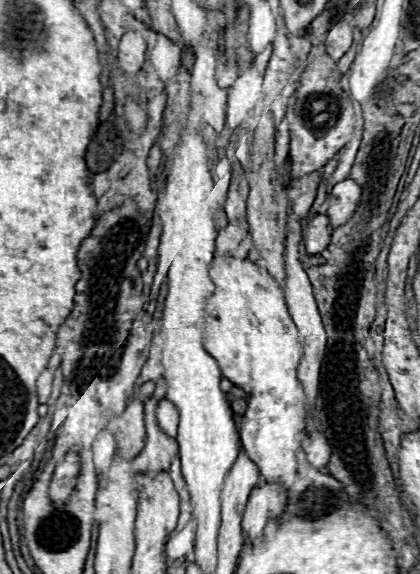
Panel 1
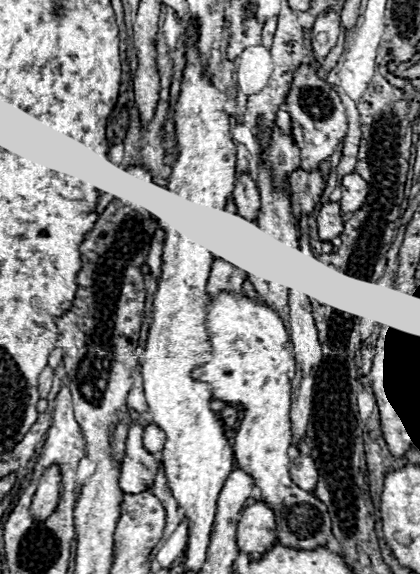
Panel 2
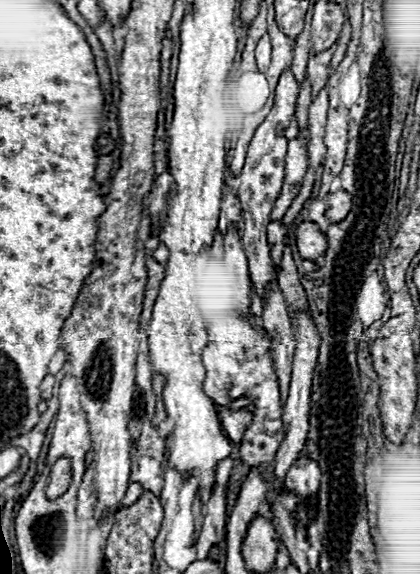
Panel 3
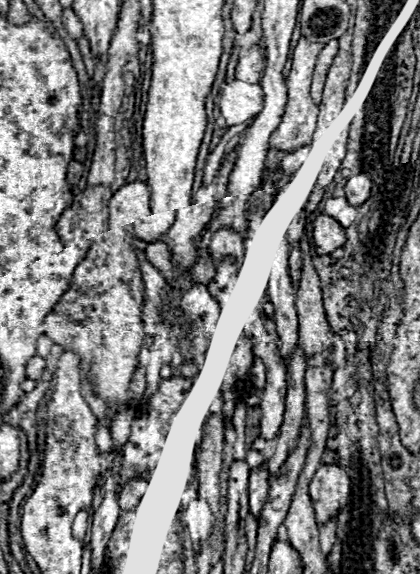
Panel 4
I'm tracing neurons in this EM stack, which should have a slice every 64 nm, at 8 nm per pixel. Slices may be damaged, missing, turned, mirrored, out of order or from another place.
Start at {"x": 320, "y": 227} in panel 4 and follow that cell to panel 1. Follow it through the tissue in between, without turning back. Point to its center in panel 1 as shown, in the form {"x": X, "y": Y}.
{"x": 318, "y": 238}

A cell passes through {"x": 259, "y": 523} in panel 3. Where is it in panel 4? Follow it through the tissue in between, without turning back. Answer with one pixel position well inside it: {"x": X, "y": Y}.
{"x": 286, "y": 566}

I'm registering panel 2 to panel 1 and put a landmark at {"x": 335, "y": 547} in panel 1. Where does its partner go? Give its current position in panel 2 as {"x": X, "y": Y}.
{"x": 318, "y": 570}

